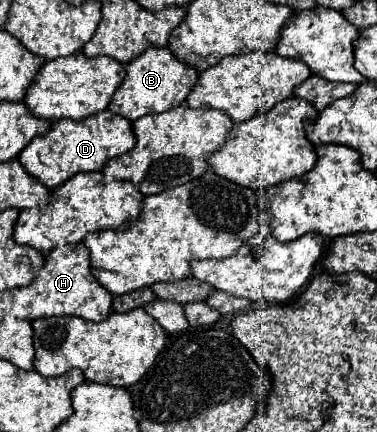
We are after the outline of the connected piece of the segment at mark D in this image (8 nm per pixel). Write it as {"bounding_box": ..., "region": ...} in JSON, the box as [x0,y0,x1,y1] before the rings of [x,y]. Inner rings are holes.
{"bounding_box":[18,109,136,189],"region":[[[104,109],[86,119],[58,119],[52,121],[46,135],[38,135],[20,151],[18,161],[36,179],[40,179],[48,189],[62,185],[66,179],[80,171],[102,171],[104,163],[116,155],[124,155],[136,143],[132,123],[112,111]]]}

